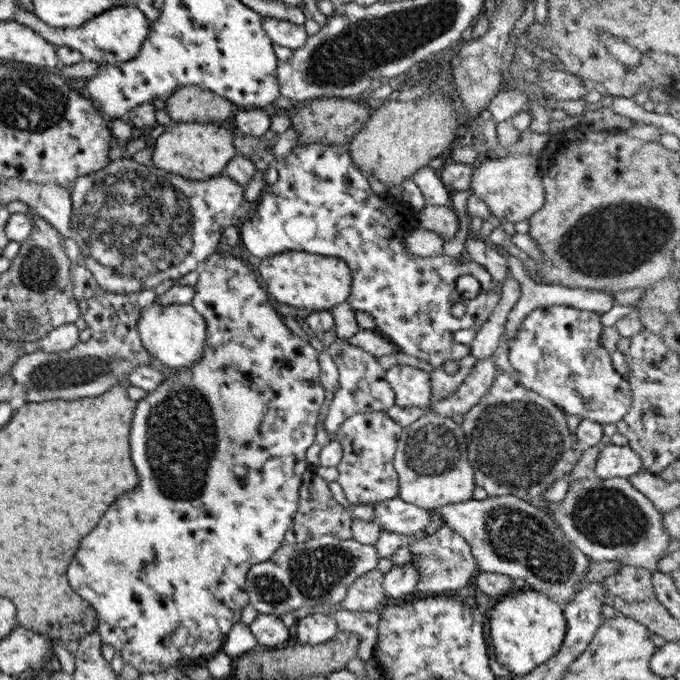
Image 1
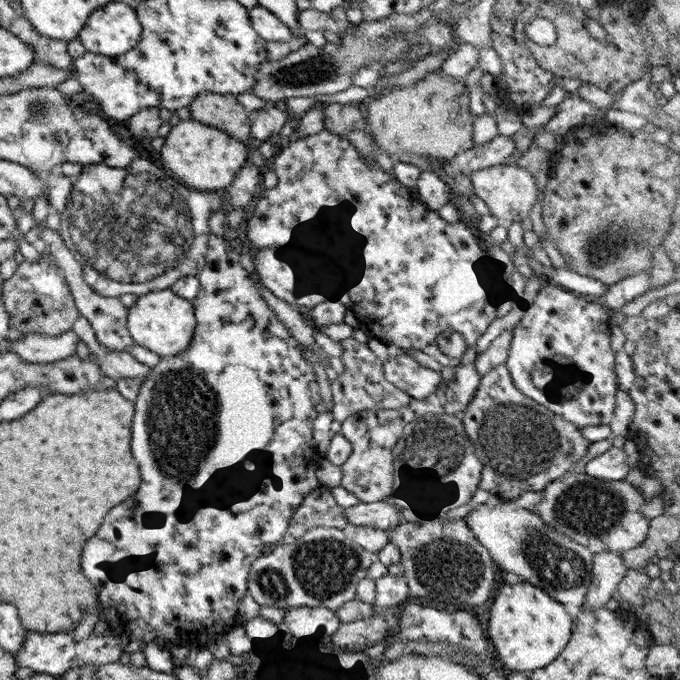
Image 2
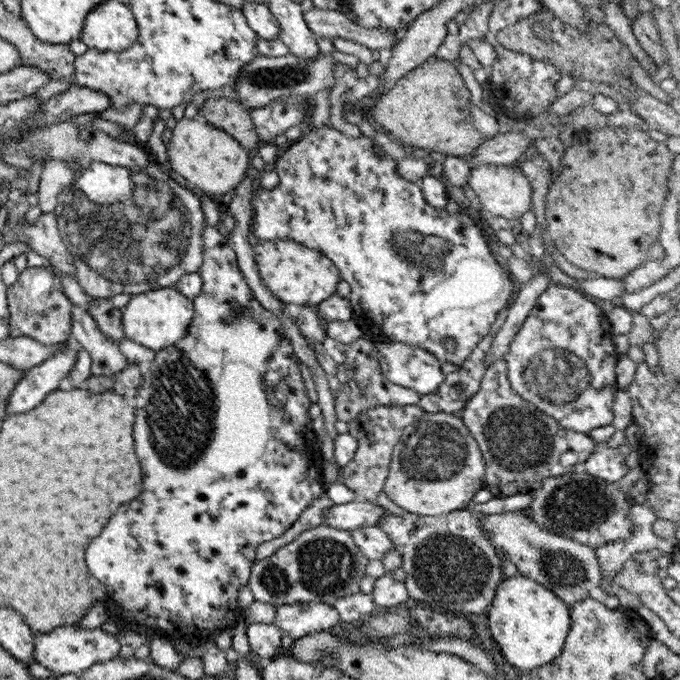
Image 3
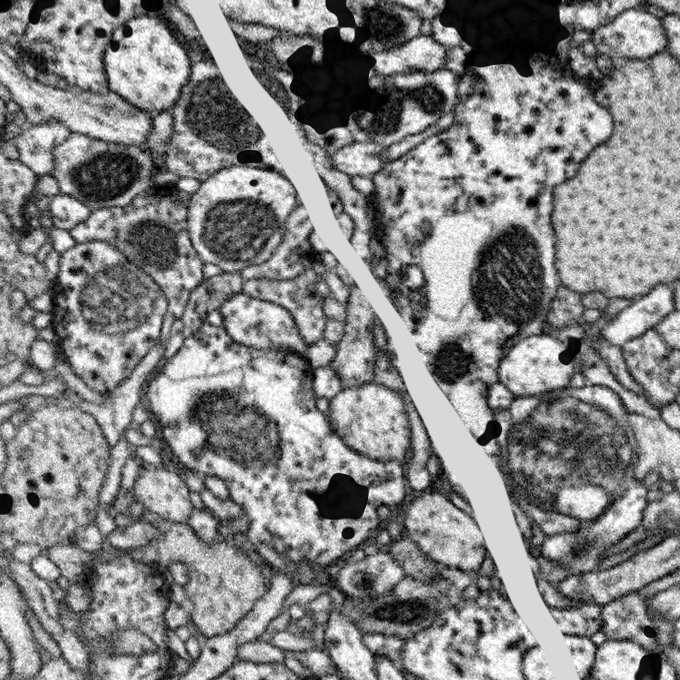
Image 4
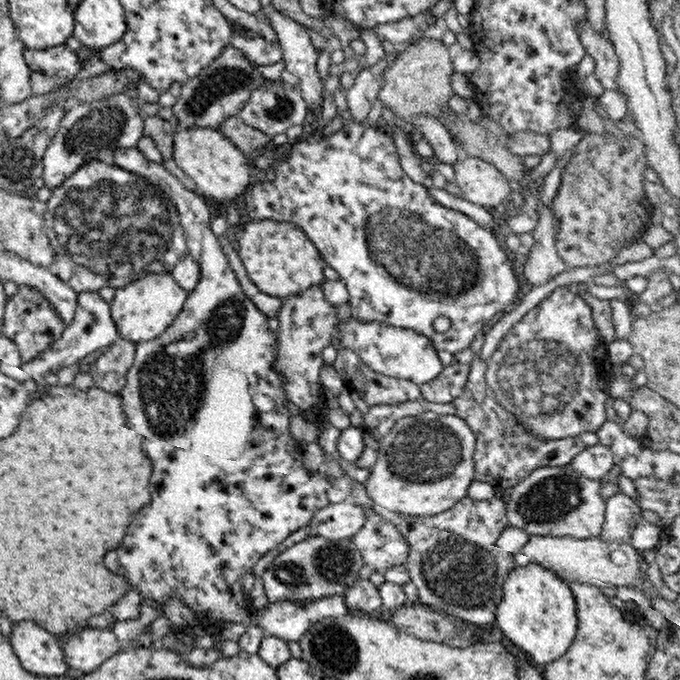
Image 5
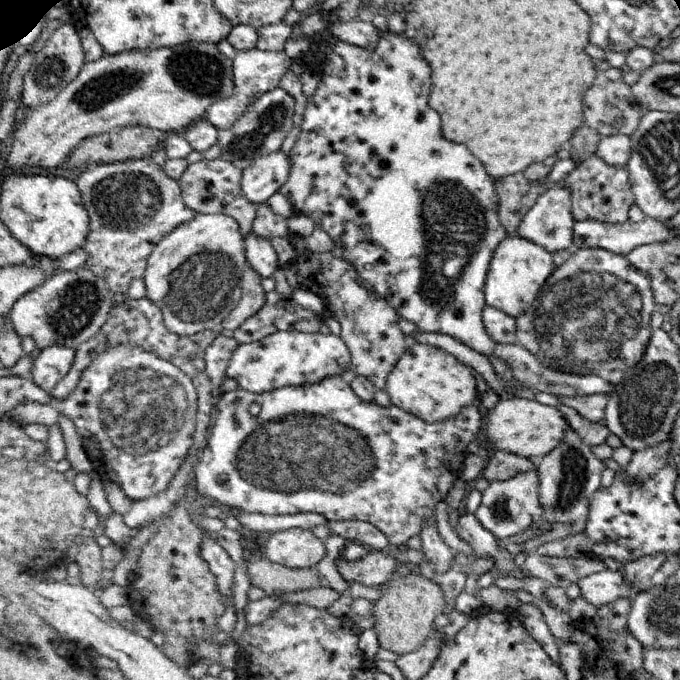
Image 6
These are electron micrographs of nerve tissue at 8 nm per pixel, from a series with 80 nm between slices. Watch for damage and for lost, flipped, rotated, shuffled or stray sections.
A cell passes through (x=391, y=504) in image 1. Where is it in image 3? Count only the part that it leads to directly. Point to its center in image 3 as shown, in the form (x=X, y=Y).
(x=359, y=514)

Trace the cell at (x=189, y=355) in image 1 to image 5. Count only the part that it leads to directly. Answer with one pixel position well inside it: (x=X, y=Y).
(x=141, y=310)

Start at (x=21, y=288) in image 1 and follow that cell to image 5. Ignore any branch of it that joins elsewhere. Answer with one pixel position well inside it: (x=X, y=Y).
(x=29, y=319)

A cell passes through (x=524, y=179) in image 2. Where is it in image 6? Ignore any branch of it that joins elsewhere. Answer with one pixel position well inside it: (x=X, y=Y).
(x=298, y=547)

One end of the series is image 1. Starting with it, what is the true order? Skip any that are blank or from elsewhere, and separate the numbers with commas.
1, 2, 3, 4, 5, 6

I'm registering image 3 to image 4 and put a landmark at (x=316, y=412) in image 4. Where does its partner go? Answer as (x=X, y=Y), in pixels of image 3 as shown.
(x=347, y=275)

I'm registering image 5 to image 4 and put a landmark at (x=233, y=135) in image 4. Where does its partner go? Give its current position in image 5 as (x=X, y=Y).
(x=452, y=551)

